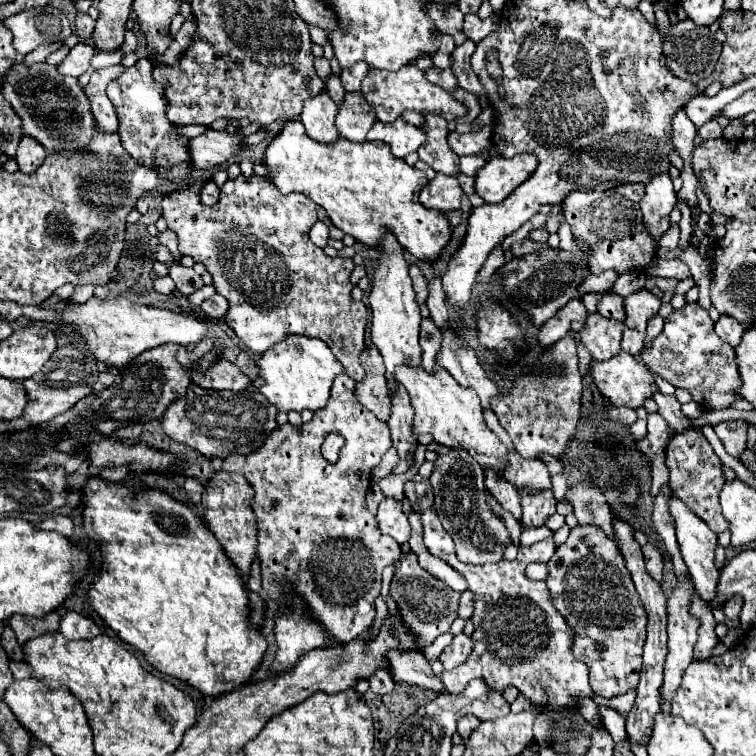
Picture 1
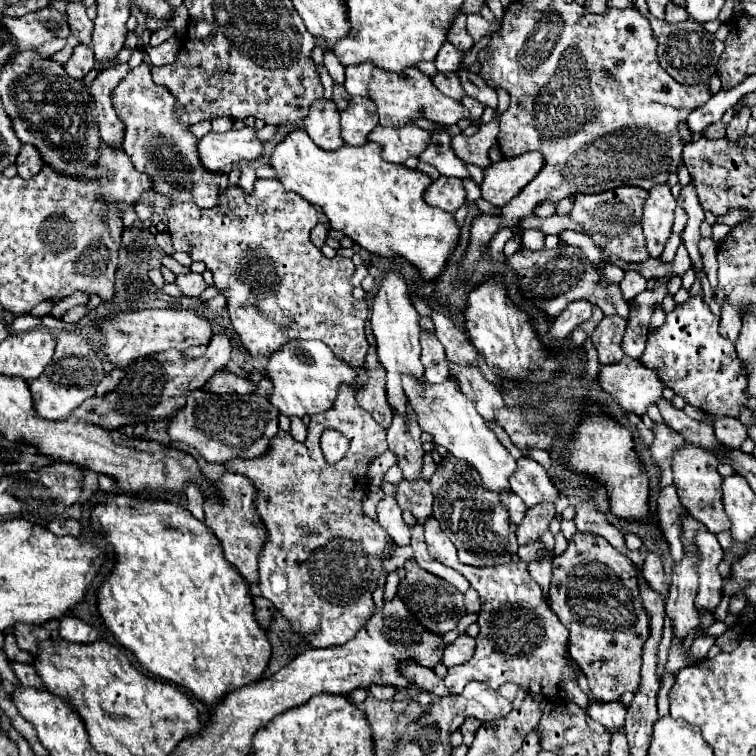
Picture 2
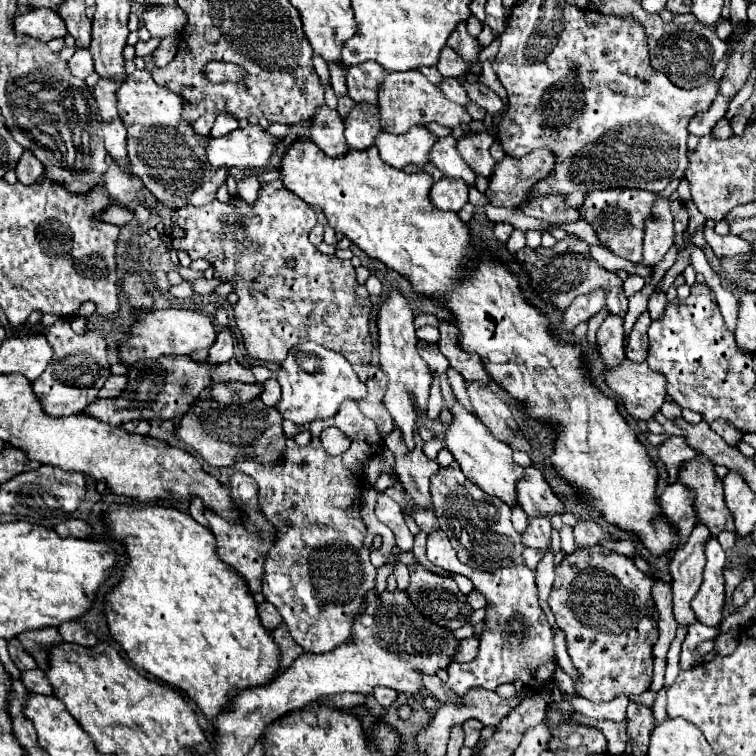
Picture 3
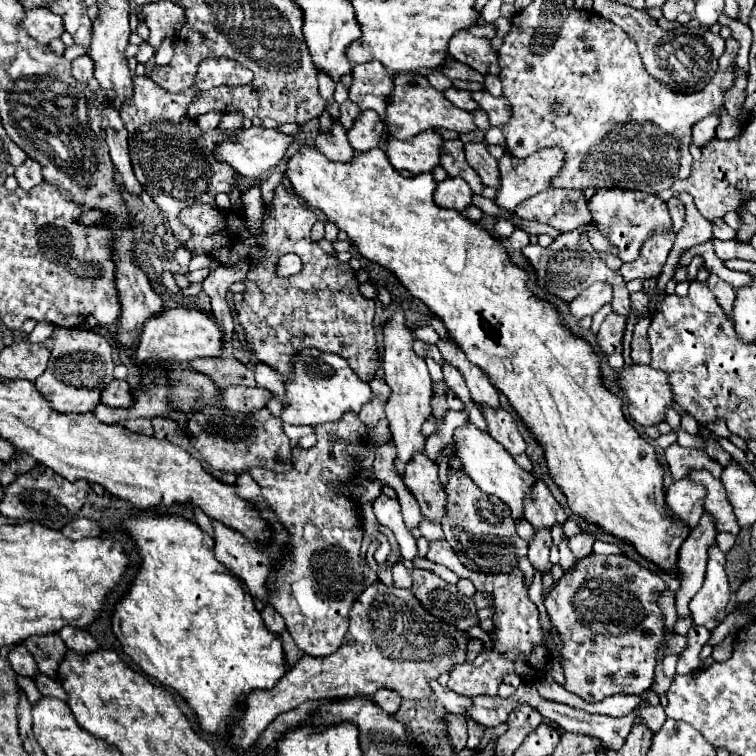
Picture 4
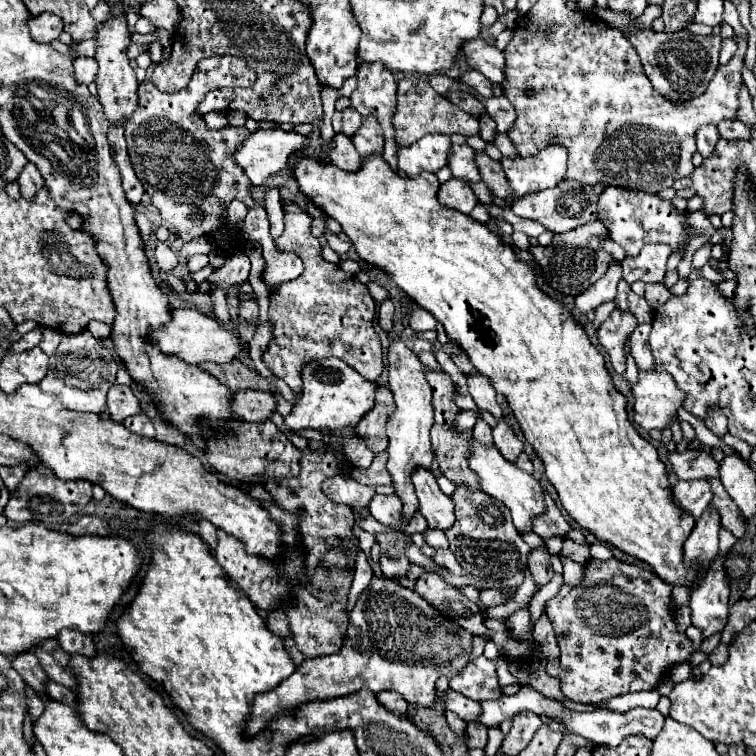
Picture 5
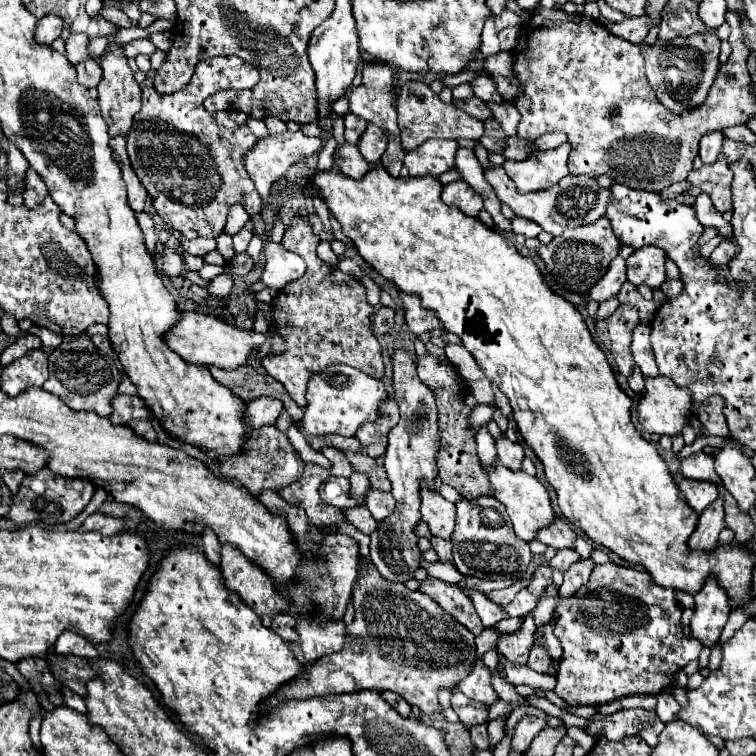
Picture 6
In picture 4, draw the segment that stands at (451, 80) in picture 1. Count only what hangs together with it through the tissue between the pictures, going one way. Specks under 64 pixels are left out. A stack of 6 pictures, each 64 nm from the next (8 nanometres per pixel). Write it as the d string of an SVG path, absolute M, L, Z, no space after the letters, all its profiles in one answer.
M448 88L446 92L444 92L444 96L452 102L452 104L456 104L458 108L462 108L462 110L468 110L468 112L474 112L476 108L478 108L478 104L472 100L472 96L470 96L470 92L468 90L456 90L456 88Z

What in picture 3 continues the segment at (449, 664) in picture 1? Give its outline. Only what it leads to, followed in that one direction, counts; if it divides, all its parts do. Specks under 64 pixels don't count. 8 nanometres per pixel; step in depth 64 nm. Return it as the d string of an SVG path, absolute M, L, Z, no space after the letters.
M472 636L472 638L466 638L460 642L460 652L456 654L456 662L468 662L468 660L474 660L478 654L478 638Z

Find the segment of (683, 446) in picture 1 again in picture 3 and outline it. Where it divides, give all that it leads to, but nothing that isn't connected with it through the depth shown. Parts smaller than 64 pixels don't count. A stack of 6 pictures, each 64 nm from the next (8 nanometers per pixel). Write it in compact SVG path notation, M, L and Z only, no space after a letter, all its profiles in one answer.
M698 454L696 460L684 464L678 480L696 494L698 520L708 524L712 536L718 536L722 530L734 532L732 512L724 502L722 480L716 478L714 464L708 458Z

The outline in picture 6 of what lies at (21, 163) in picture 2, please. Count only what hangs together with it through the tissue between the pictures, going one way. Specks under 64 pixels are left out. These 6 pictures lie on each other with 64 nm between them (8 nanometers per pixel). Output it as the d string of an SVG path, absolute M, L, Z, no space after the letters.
M30 168L28 176L24 178L24 206L36 208L44 202L46 196L48 196L48 188L44 180L40 180L40 176Z

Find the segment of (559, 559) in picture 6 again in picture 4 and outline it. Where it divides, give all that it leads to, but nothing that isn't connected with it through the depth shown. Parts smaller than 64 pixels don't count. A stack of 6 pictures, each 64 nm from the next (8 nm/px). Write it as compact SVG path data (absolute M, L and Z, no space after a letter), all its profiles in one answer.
M586 532L568 538L568 546L574 552L574 558L578 558L578 560L584 558L584 556L588 556L592 552L592 544L594 544L594 536L590 536Z

